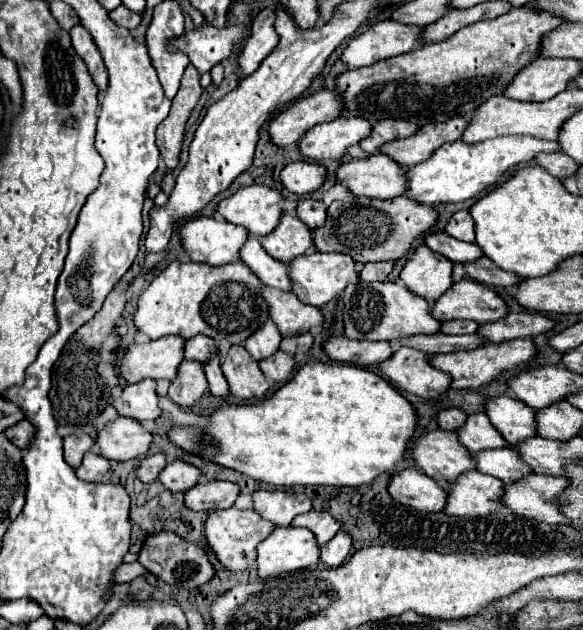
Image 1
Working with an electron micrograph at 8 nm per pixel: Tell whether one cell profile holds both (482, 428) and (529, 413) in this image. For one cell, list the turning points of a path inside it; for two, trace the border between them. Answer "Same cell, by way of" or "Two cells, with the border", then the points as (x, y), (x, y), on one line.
Two cells, with the border (485, 412), (488, 414), (490, 421), (494, 424), (494, 427), (500, 430), (500, 433), (504, 436), (504, 439), (508, 442), (508, 446)

